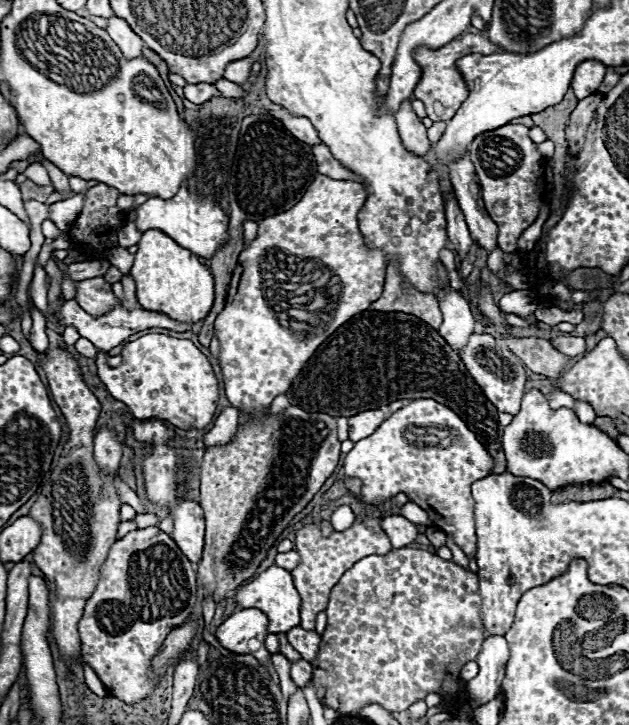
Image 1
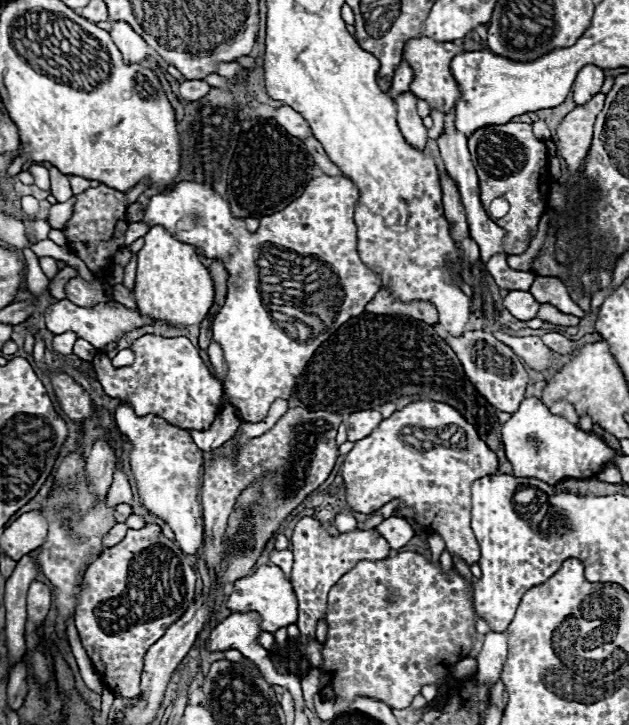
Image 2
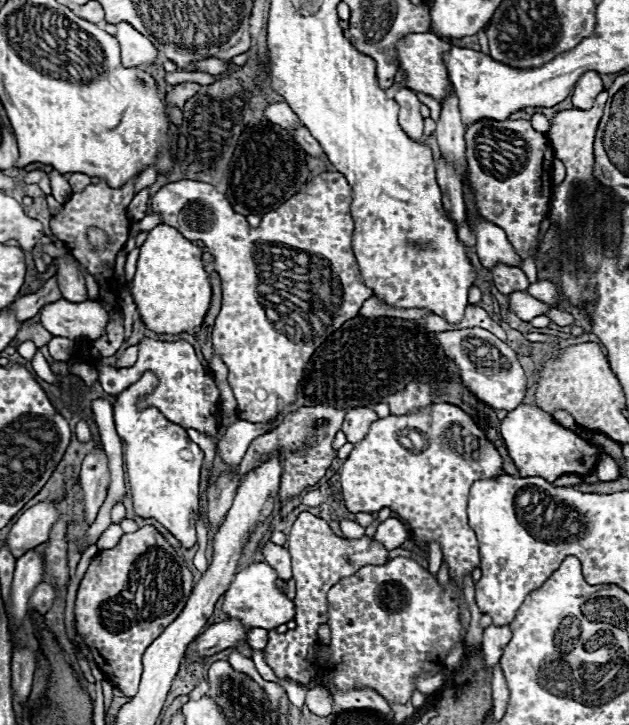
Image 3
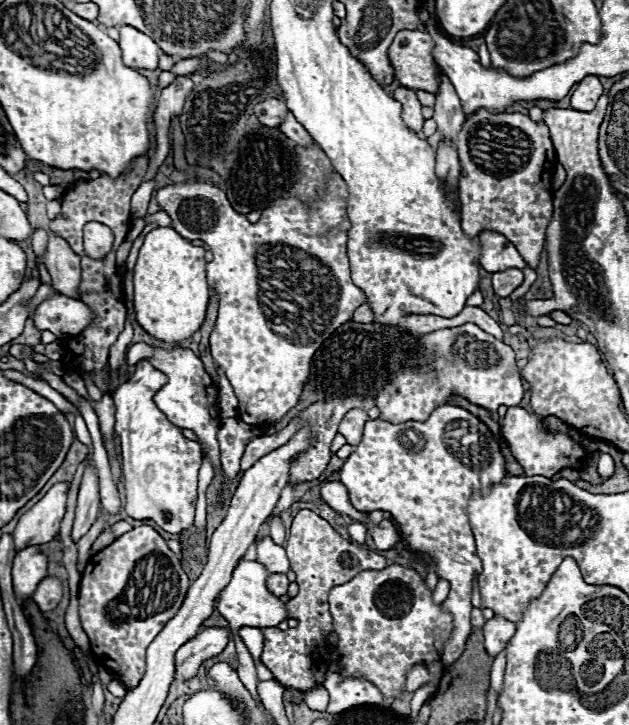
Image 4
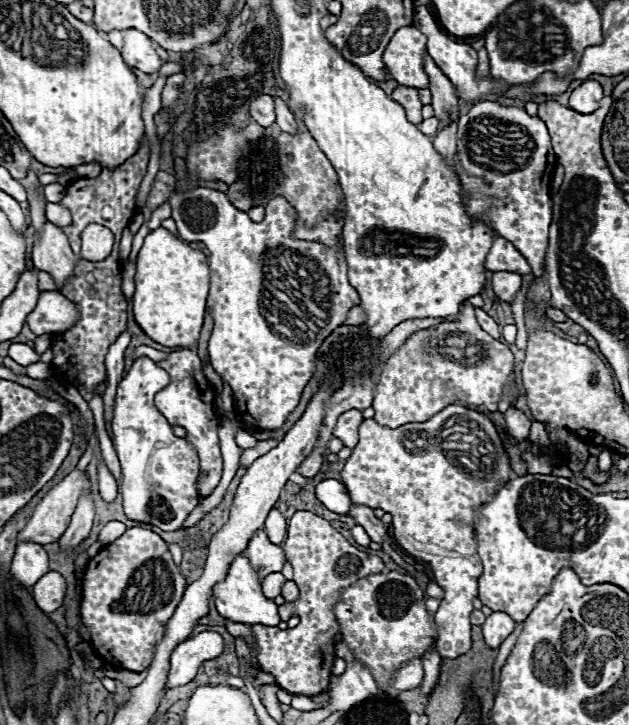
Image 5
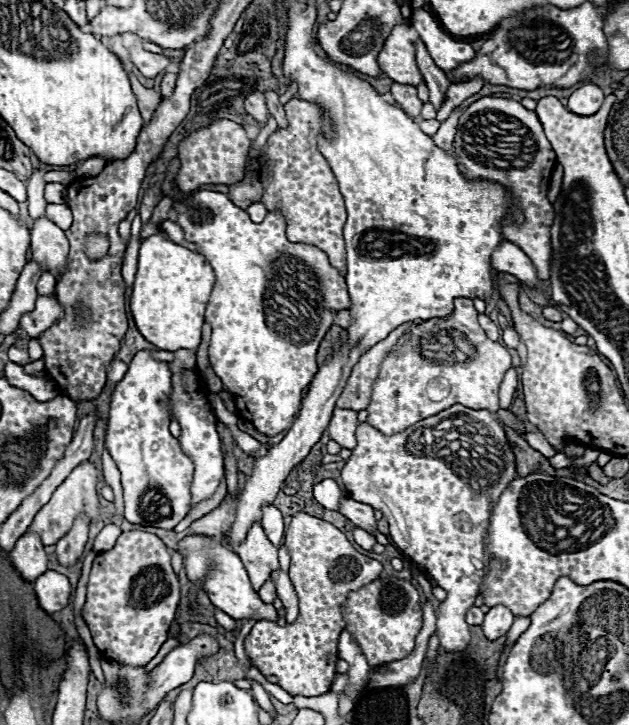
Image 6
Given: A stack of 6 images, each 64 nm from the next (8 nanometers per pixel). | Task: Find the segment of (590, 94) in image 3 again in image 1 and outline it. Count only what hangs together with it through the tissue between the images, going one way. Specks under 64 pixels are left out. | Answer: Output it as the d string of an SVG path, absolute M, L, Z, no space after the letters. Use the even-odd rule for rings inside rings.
M584 60L576 66L574 78L572 78L572 90L576 98L586 98L598 90L598 86L604 80L606 66L600 64L598 60Z

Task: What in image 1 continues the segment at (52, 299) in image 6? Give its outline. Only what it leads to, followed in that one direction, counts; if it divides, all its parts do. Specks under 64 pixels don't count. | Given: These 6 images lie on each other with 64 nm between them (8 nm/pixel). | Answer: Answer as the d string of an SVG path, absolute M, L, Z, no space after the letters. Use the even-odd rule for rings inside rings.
M66 300L66 302L62 304L60 312L62 312L62 316L64 316L64 320L58 322L60 326L64 326L64 328L66 328L66 326L76 326L78 332L80 332L80 336L88 338L96 348L106 350L106 352L112 350L112 348L116 348L116 346L120 346L128 336L138 334L138 332L148 330L148 328L164 328L164 330L174 330L174 332L188 332L188 330L192 330L194 326L200 326L200 324L194 324L194 322L172 320L170 316L164 316L164 314L160 314L160 312L148 312L148 310L142 310L142 308L138 308L138 310L134 310L134 312L126 312L122 306L114 308L112 312L108 312L108 314L104 314L104 316L92 318L88 312L84 312L84 310L80 308L80 304L78 304L76 300Z

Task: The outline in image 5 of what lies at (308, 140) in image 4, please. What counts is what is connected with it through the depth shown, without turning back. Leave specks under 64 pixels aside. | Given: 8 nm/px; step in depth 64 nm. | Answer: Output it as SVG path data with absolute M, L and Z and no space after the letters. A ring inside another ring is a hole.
M274 98L274 102L276 102L276 124L280 126L280 130L288 132L288 134L296 134L298 124L294 120L294 114L288 110L286 102L282 102L280 98Z

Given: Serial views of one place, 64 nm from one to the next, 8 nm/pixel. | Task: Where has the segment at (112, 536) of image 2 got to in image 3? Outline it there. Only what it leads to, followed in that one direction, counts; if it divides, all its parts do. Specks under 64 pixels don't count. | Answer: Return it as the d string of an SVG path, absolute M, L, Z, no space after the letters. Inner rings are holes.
M111 524L100 536L96 546L99 550L110 549L114 547L123 535L123 531L119 524Z

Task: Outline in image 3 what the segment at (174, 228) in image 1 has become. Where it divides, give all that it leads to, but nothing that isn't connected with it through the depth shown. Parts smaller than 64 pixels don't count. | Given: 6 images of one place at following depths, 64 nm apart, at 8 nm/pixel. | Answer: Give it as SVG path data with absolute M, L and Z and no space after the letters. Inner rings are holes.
M324 172L312 178L304 192L264 214L258 228L250 228L246 218L232 210L228 198L206 182L178 180L162 186L160 192L150 198L152 214L160 214L162 222L176 228L186 240L204 242L204 248L216 256L216 264L210 264L210 272L216 270L222 278L222 310L214 322L212 344L228 366L228 384L240 410L238 418L246 422L268 422L278 416L282 408L292 404L314 350L346 320L358 316L364 300L372 298L372 288L360 280L358 262L352 252L354 222L350 202L352 186L340 172Z

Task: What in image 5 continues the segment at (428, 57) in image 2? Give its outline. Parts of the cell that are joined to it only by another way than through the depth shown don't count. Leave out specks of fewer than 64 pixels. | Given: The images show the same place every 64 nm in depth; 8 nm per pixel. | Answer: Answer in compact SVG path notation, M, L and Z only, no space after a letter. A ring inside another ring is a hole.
M408 26L400 28L392 36L382 58L392 78L400 86L430 88L428 74L424 72L424 54L426 54L426 36L418 28Z

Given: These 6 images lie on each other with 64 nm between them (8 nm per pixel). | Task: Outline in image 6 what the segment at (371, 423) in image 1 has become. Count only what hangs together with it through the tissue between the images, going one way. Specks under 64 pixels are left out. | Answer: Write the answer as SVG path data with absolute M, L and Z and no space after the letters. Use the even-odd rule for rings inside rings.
M334 410L332 420L328 424L328 434L332 440L336 440L342 448L352 450L356 446L356 426L358 426L358 414L352 410Z

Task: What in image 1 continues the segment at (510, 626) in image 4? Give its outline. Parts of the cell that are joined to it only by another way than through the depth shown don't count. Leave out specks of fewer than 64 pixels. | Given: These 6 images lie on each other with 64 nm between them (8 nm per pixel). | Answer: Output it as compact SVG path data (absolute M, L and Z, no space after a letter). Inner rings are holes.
M490 636L484 640L482 652L478 654L480 672L468 682L468 694L474 708L494 700L504 680L504 668L508 662L508 644L504 636Z

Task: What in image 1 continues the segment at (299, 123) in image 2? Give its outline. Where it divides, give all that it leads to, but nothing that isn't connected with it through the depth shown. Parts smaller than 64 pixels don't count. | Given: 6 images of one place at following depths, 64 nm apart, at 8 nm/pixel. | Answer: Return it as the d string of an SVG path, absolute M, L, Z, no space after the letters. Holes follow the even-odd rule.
M288 114L288 118L284 118L282 124L284 124L298 140L302 140L302 142L306 142L306 144L310 144L310 146L312 146L312 144L322 144L322 140L318 138L316 128L312 126L312 122L310 122L308 118L298 118L298 116Z

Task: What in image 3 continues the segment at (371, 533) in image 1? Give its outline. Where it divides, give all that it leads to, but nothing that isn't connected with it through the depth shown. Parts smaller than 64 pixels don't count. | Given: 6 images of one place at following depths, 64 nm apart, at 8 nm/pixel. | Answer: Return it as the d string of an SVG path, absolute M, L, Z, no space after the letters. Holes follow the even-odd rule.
M302 512L292 526L288 535L288 552L292 556L292 572L296 580L296 630L288 630L286 634L270 632L268 646L264 648L266 662L274 668L274 672L282 678L296 680L298 684L308 684L318 674L318 664L314 658L314 650L320 646L316 630L320 624L328 620L328 602L326 592L338 580L352 576L364 564L384 564L388 560L388 550L376 542L374 538L340 538L334 536L328 524L316 518L310 512Z

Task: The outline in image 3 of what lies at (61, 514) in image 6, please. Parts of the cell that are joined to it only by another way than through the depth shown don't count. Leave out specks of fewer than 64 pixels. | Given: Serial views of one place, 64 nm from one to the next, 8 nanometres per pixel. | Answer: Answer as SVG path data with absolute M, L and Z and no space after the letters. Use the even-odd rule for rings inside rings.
M52 500L28 508L10 528L6 536L6 546L12 556L22 556L24 552L44 544L48 540L52 524L58 520L58 510Z

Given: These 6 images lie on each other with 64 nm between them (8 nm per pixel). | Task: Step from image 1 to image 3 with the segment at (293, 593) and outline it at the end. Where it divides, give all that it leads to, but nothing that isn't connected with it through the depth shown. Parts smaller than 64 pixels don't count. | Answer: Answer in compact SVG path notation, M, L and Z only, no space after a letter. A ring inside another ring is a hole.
M254 562L248 568L240 570L228 592L224 594L224 604L222 610L230 616L230 618L240 618L244 626L250 628L264 628L264 630L276 630L280 624L288 624L290 620L294 620L294 602L278 588L278 572L264 564L264 562Z

